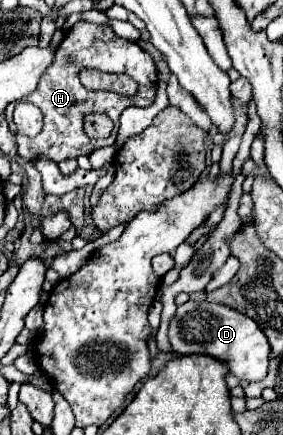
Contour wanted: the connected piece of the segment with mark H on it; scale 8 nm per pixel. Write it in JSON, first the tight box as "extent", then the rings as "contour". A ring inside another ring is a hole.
{"extent":[17,21,157,163],"contour":[[[79,21],[73,25],[71,33],[65,35],[63,45],[59,47],[59,53],[55,57],[55,63],[45,71],[45,75],[39,81],[39,89],[25,97],[25,101],[41,109],[43,129],[35,137],[17,135],[17,153],[25,159],[51,159],[55,163],[61,163],[65,159],[89,155],[97,147],[113,145],[119,129],[119,115],[123,113],[123,109],[129,105],[149,107],[155,101],[155,91],[157,91],[157,69],[151,55],[139,49],[137,43],[117,37],[109,25],[93,25]],[[83,67],[95,67],[107,73],[127,73],[139,83],[137,93],[131,97],[113,91],[97,91],[97,113],[105,113],[113,121],[113,133],[109,135],[109,139],[103,141],[89,137],[83,129],[85,115],[95,113],[95,91],[89,91],[79,83],[79,69]]]}

